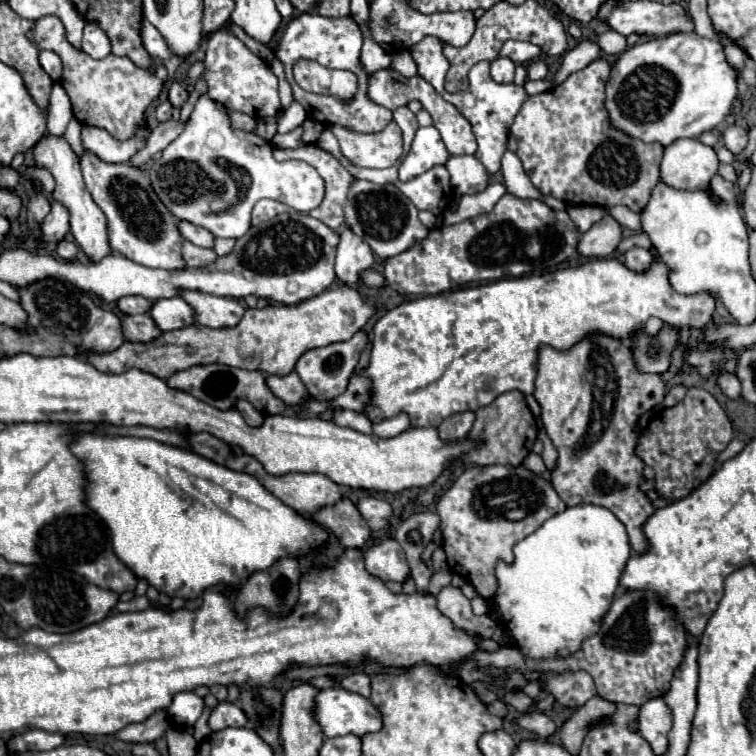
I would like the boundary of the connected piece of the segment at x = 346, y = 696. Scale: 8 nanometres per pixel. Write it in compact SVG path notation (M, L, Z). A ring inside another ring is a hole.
M336 686L336 688L324 688L324 690L320 690L316 694L316 698L314 698L314 718L316 718L316 722L322 728L322 732L328 738L342 736L342 734L364 736L368 732L378 732L378 728L382 728L382 716L376 710L376 706L370 704L368 698L358 696L354 692L346 692L340 686Z

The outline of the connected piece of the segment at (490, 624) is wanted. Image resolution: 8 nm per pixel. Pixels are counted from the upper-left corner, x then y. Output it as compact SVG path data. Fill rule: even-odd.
M444 586L438 594L438 610L448 616L458 628L466 632L476 632L482 634L484 638L494 638L501 646L505 647L513 641L510 632L503 626L490 620L488 614L476 616L470 608L470 600L462 594L460 588L456 586Z

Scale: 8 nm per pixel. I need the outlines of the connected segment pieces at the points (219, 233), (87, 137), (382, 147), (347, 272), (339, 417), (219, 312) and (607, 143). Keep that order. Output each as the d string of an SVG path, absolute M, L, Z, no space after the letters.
M200 94L194 110L180 132L180 136L162 152L162 158L150 166L152 188L162 200L162 204L178 218L188 220L196 226L210 230L216 238L240 238L250 228L252 206L262 198L272 198L292 206L298 212L314 210L324 196L324 180L318 176L316 168L300 160L278 162L272 156L272 144L256 134L246 136L246 132L234 132L226 124L226 112L208 94Z
M84 126L82 128L82 146L96 154L102 162L112 162L112 164L122 164L122 162L128 162L142 146L144 142L148 140L148 134L150 130L142 130L138 128L134 138L130 140L116 140L112 138L106 130L102 128L96 128L96 126Z
M394 122L384 132L378 132L378 136L362 136L336 124L326 124L326 128L338 138L342 154L354 166L390 168L402 156L402 130Z
M344 226L344 230L340 232L340 244L338 244L338 252L336 252L338 280L352 286L358 282L358 278L364 270L372 268L372 264L374 264L374 252L370 250L370 246L362 238L354 236L354 232L350 232L350 228Z
M336 410L332 414L332 422L338 424L338 426L354 428L354 430L364 432L364 434L372 432L372 422L364 414L358 414L358 412L352 412L352 410Z
M182 292L182 298L196 310L196 322L208 328L232 328L240 322L246 308L226 296L206 296L204 292Z
M600 58L600 60L594 60L592 64L588 64L586 68L582 68L580 72L576 72L574 76L570 76L570 78L568 78L564 84L560 84L558 88L552 88L552 90L542 92L542 94L536 94L536 96L530 96L530 98L522 104L522 108L520 108L516 120L514 120L512 128L510 128L508 148L522 160L524 172L530 176L532 184L534 184L534 186L540 190L540 194L544 194L544 196L554 196L554 198L562 200L562 202L568 204L568 206L602 206L602 208L610 208L610 206L618 206L618 204L620 204L620 206L626 206L626 208L634 210L634 212L642 212L642 208L644 208L644 206L648 204L648 200L650 200L652 188L660 182L660 160L662 160L664 148L662 148L662 144L642 144L642 140L634 140L634 138L630 138L630 136L626 136L626 134L622 134L622 132L610 128L610 120L608 120L608 116L606 116L606 110L604 110L604 84L606 84L608 76L610 76L610 64Z

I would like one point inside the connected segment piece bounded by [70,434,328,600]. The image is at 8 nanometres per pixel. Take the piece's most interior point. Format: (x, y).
(184, 523)

